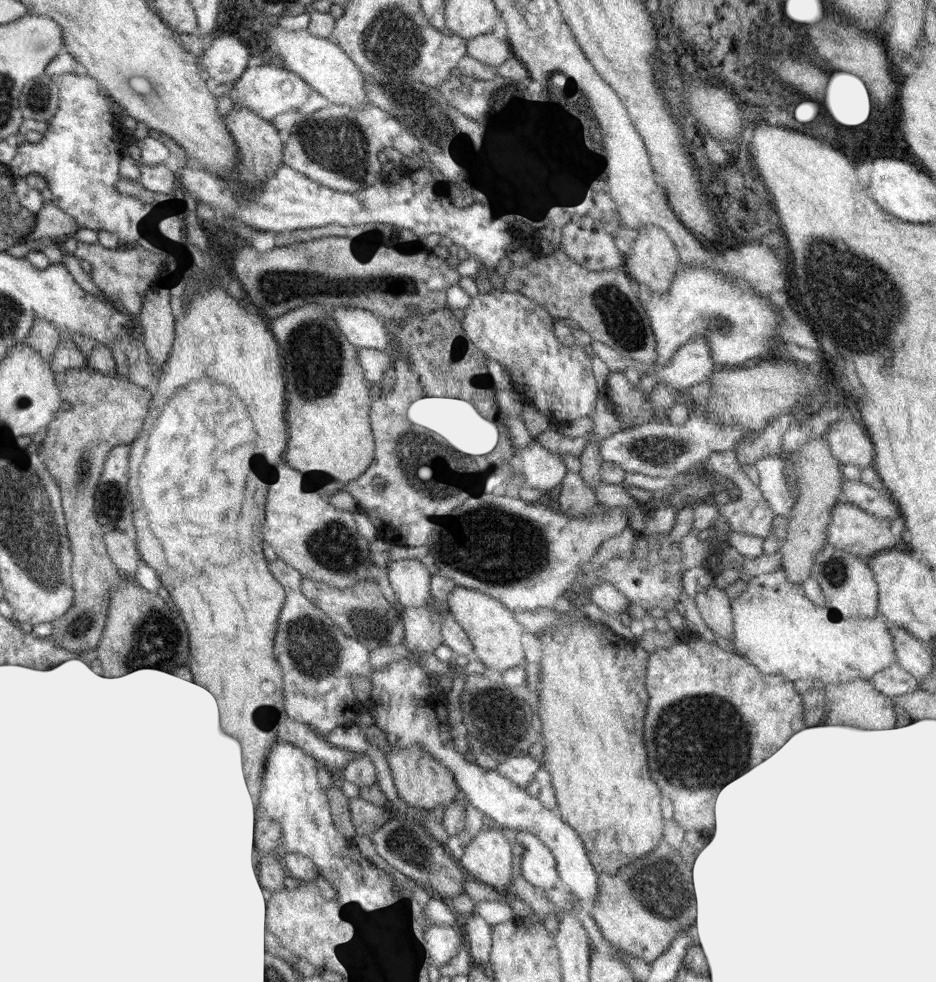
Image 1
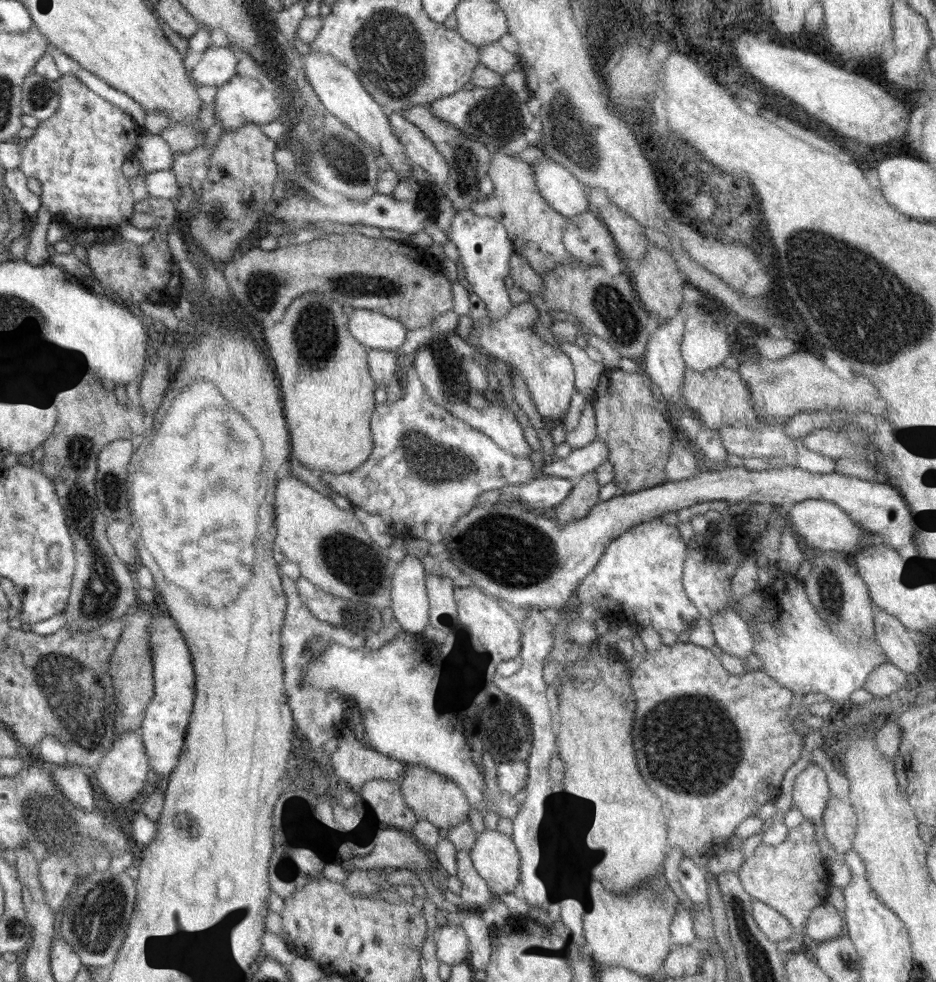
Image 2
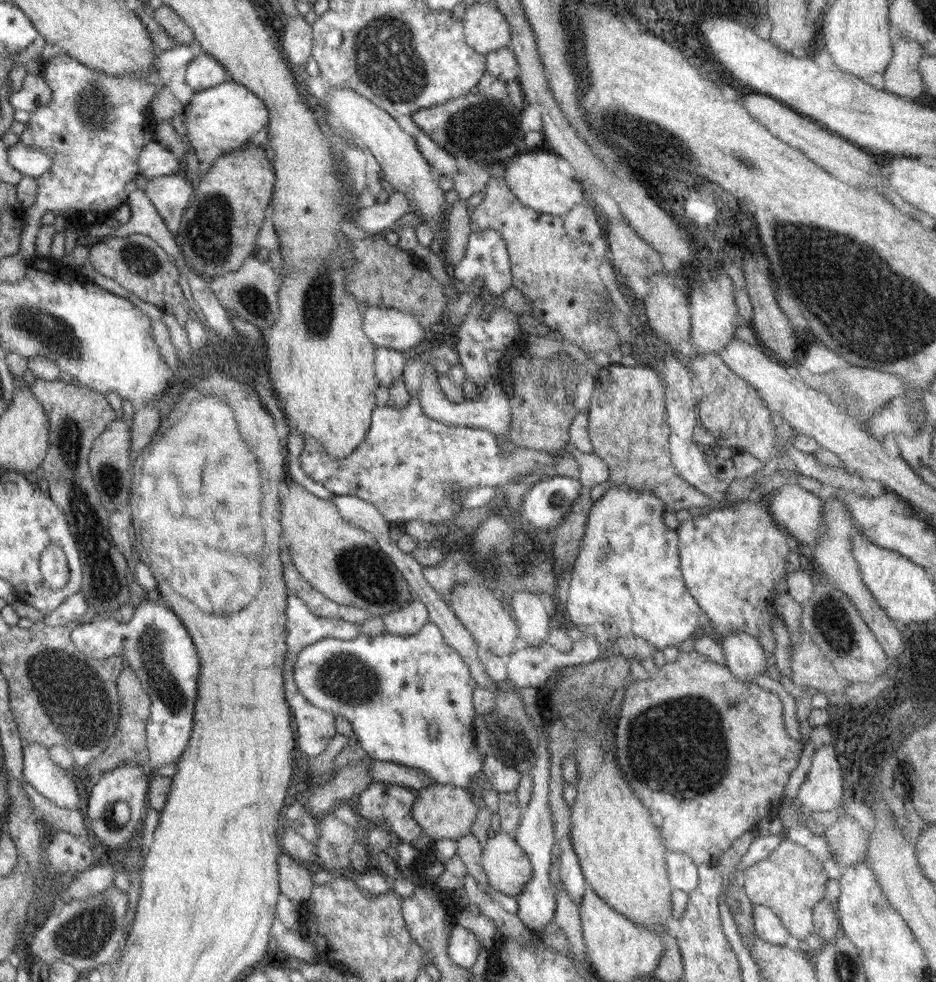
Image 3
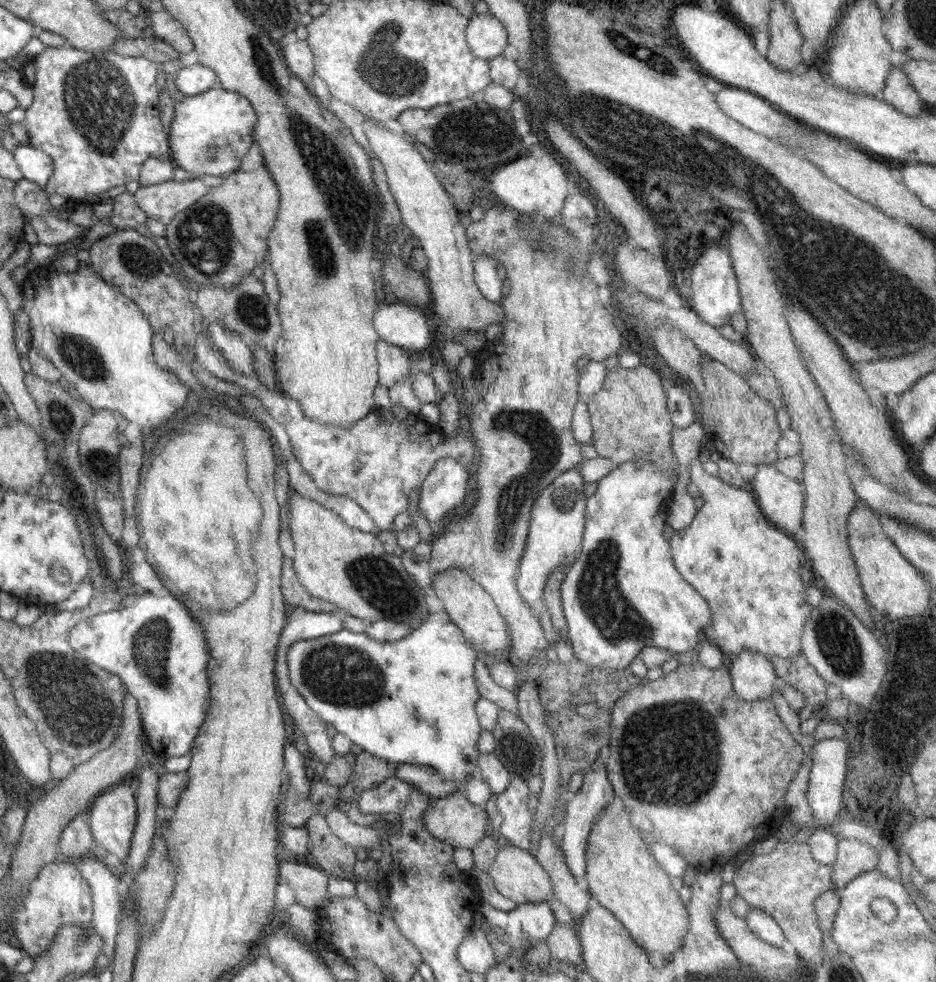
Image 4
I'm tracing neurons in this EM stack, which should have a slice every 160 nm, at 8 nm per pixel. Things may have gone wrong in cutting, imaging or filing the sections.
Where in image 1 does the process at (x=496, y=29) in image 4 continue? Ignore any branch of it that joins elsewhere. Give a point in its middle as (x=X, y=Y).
(x=469, y=14)

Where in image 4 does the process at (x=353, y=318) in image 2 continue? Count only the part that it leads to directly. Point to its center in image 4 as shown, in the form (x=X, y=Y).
(x=404, y=326)

